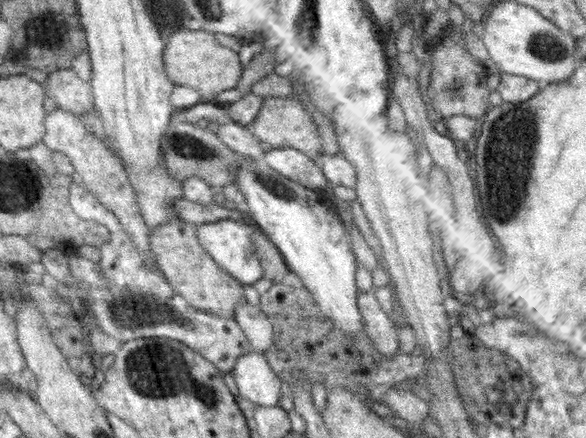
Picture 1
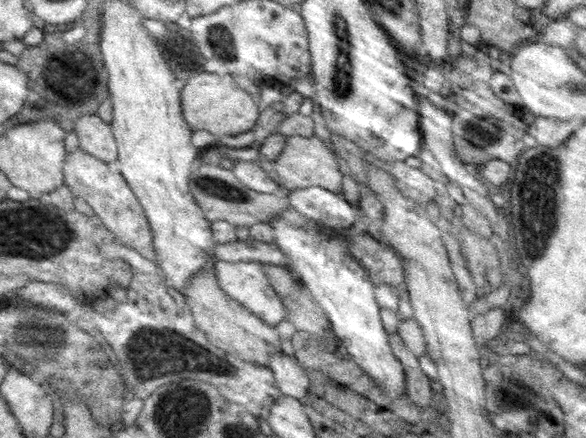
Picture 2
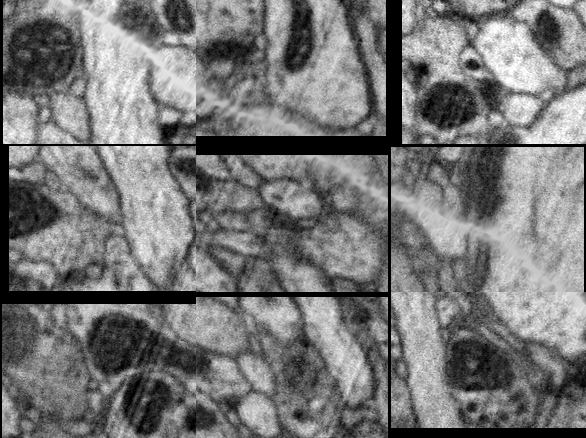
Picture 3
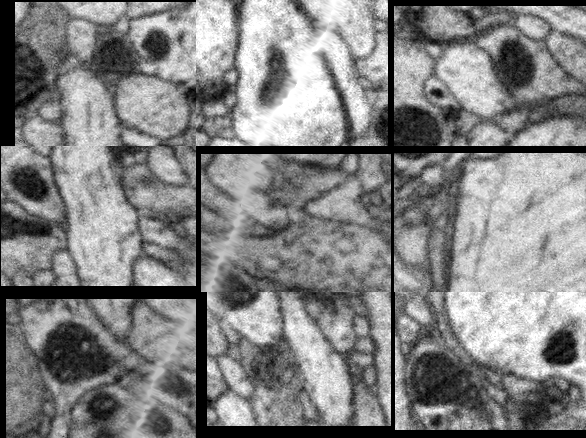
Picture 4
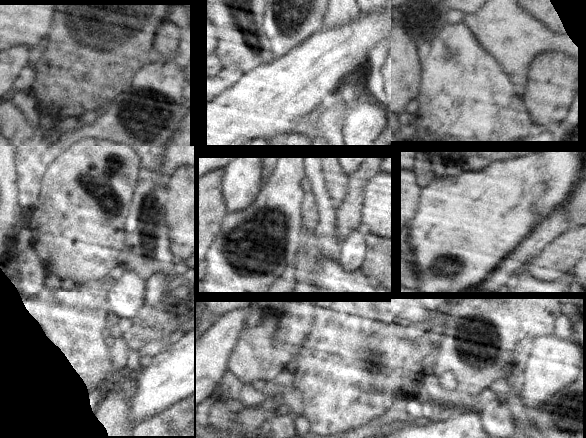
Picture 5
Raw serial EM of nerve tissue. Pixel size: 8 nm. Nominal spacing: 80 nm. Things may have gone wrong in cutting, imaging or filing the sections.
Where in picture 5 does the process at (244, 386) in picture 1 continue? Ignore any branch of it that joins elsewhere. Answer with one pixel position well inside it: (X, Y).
(125, 297)

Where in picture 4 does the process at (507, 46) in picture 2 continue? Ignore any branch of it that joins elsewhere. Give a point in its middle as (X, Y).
(427, 14)

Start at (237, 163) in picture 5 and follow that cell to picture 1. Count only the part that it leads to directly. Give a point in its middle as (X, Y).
(230, 242)

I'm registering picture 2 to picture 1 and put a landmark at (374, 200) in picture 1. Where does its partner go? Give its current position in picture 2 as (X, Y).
(397, 236)

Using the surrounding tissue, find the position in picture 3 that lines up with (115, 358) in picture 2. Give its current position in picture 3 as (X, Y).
(81, 349)

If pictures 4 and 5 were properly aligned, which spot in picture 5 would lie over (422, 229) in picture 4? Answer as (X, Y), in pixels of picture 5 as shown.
(393, 391)

